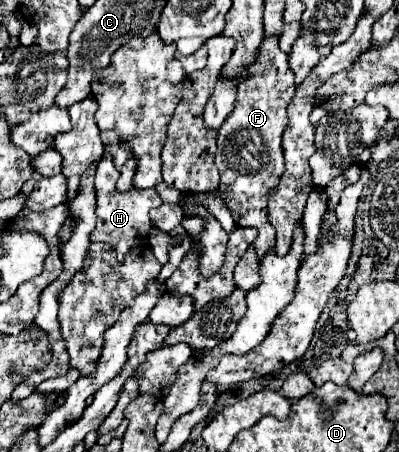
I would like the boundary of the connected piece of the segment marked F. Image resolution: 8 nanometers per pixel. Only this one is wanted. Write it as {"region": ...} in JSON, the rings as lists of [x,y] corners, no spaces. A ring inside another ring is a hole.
{"region":[[[264,36],[260,52],[256,52],[256,64],[252,64],[252,80],[236,86],[236,104],[232,116],[224,120],[218,130],[218,152],[216,166],[220,170],[220,186],[224,202],[228,204],[234,222],[240,226],[258,228],[258,238],[254,240],[256,256],[262,260],[276,244],[276,232],[266,216],[268,192],[278,184],[284,172],[282,154],[282,132],[288,124],[286,106],[294,96],[294,74],[288,66],[288,54],[280,50],[276,36]]]}

